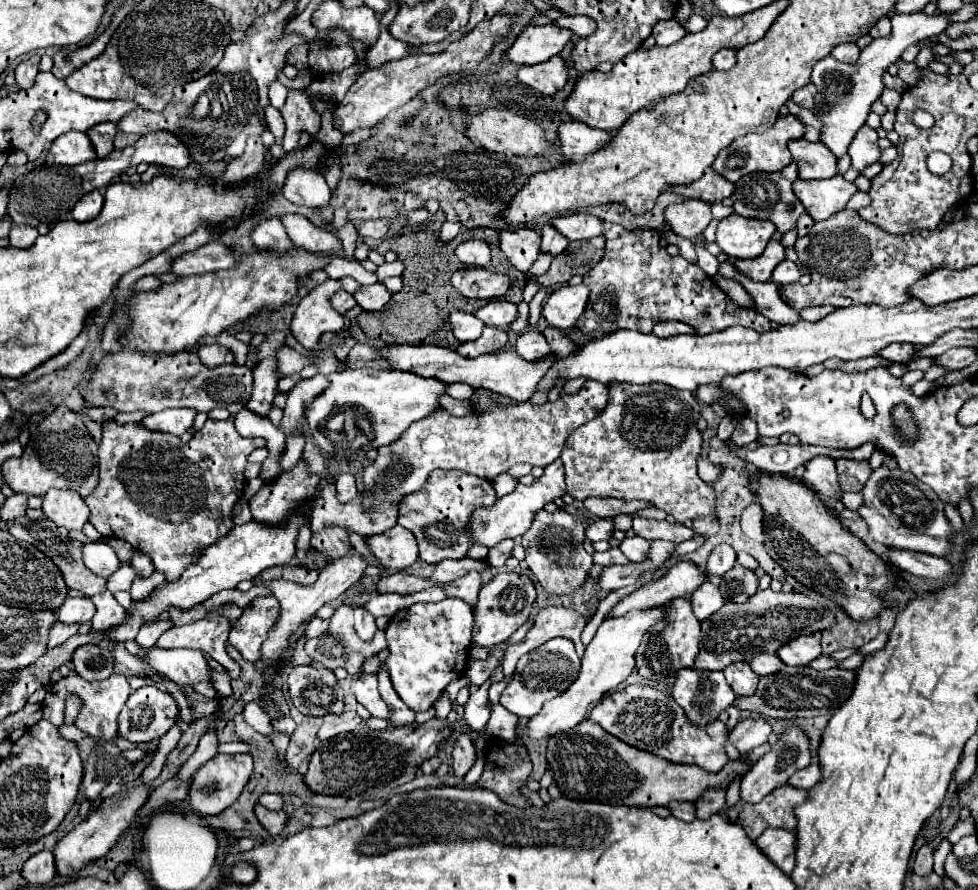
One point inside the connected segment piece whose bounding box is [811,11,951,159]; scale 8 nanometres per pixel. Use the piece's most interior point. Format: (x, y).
(845, 92)

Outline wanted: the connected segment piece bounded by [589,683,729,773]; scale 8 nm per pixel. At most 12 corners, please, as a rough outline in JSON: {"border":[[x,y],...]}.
{"border":[[649,685],[589,713],[613,737],[671,763],[717,773],[729,761],[721,721],[693,725]]}

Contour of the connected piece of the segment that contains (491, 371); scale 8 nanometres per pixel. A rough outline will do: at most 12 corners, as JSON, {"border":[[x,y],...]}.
{"border":[[391,345],[393,369],[529,401],[555,357]]}

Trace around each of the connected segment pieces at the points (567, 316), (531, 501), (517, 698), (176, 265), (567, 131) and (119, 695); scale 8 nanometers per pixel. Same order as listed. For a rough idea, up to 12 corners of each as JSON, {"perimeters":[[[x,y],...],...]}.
{"perimeters":[[[567,285],[551,293],[543,317],[555,329],[573,329],[589,289]],[[557,459],[531,485],[473,515],[473,541],[521,537],[535,513],[566,493]],[[553,637],[517,661],[501,705],[531,719],[579,673]],[[221,239],[171,263],[177,277],[203,275],[235,265]],[[577,121],[557,129],[565,161],[581,161],[609,141]],[[77,673],[47,685],[43,717],[63,725],[65,699],[83,701],[75,725],[115,739],[131,687],[125,675],[85,681]]]}

